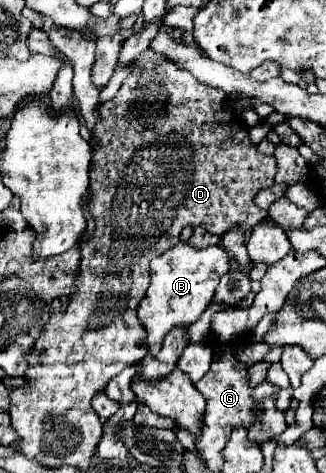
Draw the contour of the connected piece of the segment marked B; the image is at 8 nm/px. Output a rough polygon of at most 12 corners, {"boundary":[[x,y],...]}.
{"boundary":[[178,243],[150,263],[138,319],[158,353],[230,271],[220,245]]}

